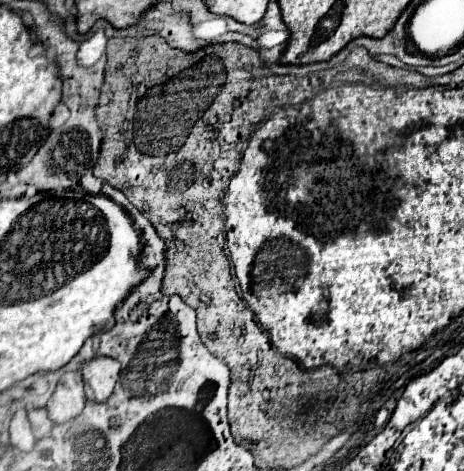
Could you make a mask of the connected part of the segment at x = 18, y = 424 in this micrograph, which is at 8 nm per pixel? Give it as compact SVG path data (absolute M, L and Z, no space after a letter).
M18 407L10 421L10 443L22 451L30 451L36 443L24 407Z

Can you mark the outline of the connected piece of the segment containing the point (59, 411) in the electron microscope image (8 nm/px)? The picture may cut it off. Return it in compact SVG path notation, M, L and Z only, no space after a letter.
M78 371L64 373L56 385L56 391L46 403L46 411L54 423L64 423L80 415L84 403L86 399L84 399L84 385L80 373Z

